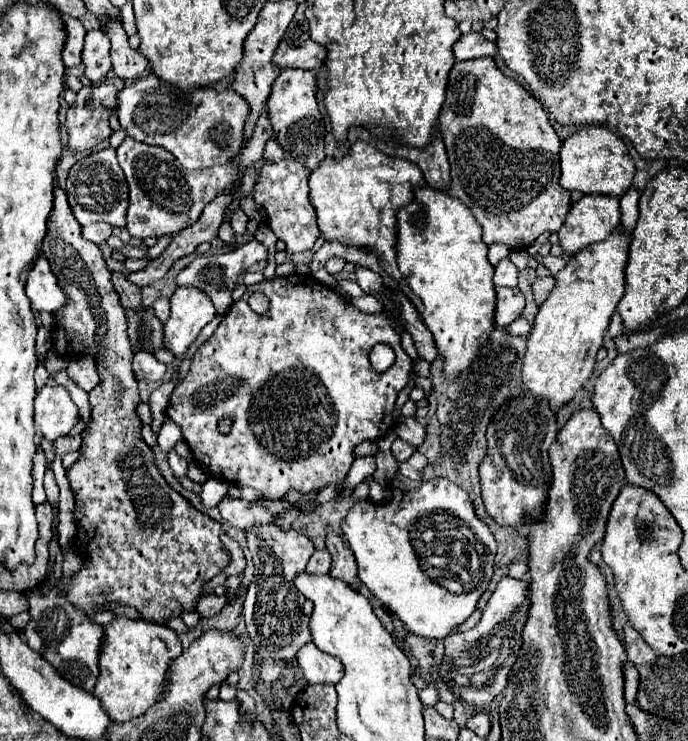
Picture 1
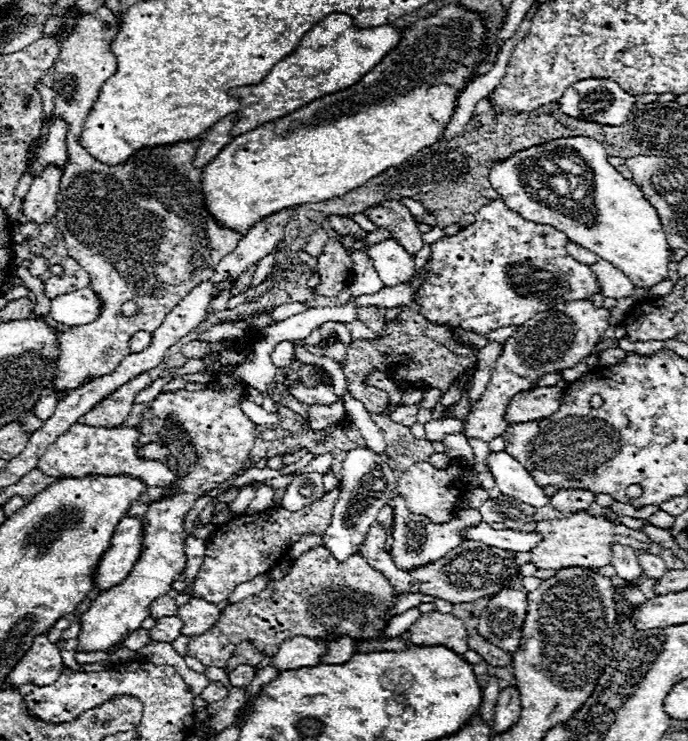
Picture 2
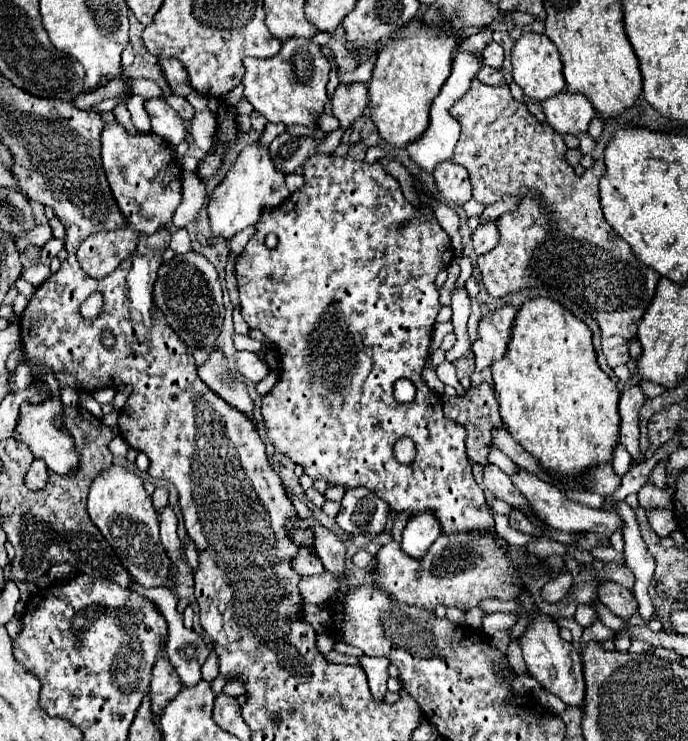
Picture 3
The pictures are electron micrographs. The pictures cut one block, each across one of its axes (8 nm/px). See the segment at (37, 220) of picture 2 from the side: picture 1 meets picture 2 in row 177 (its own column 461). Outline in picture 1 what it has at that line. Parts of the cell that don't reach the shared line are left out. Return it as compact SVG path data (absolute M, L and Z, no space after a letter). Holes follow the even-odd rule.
M468 32L462 34L460 42L452 48L456 60L474 60L474 58L484 58L484 56L496 56L498 48L494 42L486 40L480 32Z

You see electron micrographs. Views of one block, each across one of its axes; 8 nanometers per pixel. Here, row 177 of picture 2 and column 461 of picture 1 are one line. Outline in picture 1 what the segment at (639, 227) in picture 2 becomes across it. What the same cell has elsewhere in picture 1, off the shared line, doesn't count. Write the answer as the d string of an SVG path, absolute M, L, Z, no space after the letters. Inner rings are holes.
M400 472L394 474L390 482L390 498L382 500L380 504L372 500L360 500L356 506L352 506L342 520L342 534L350 546L350 550L356 556L358 564L358 578L364 582L364 586L390 610L394 612L412 634L424 636L430 640L442 640L446 638L454 626L464 622L474 610L478 598L488 590L488 584L494 574L494 556L496 556L496 540L490 532L490 528L480 522L474 514L474 506L468 498L468 494L458 488L448 478L432 478L428 482L414 482ZM450 534L458 534L458 542L464 544L468 564L458 564L458 574L450 570L450 564L454 562L448 556L438 556L436 548L446 546L454 542Z

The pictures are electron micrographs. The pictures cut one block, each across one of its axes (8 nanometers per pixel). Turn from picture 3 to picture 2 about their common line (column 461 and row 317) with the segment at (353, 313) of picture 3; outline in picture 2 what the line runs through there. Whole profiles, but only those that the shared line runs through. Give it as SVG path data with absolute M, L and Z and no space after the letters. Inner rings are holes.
M500 196L482 206L480 212L476 212L474 216L474 224L462 228L454 236L444 236L442 240L432 244L432 256L424 268L426 274L422 286L416 290L414 296L426 320L486 336L496 328L522 326L526 320L556 306L558 302L564 304L572 300L586 300L590 298L590 294L600 292L596 286L596 276L590 272L590 268L576 262L566 252L564 246L568 238L564 232L546 224L524 220L518 212L510 210Z

